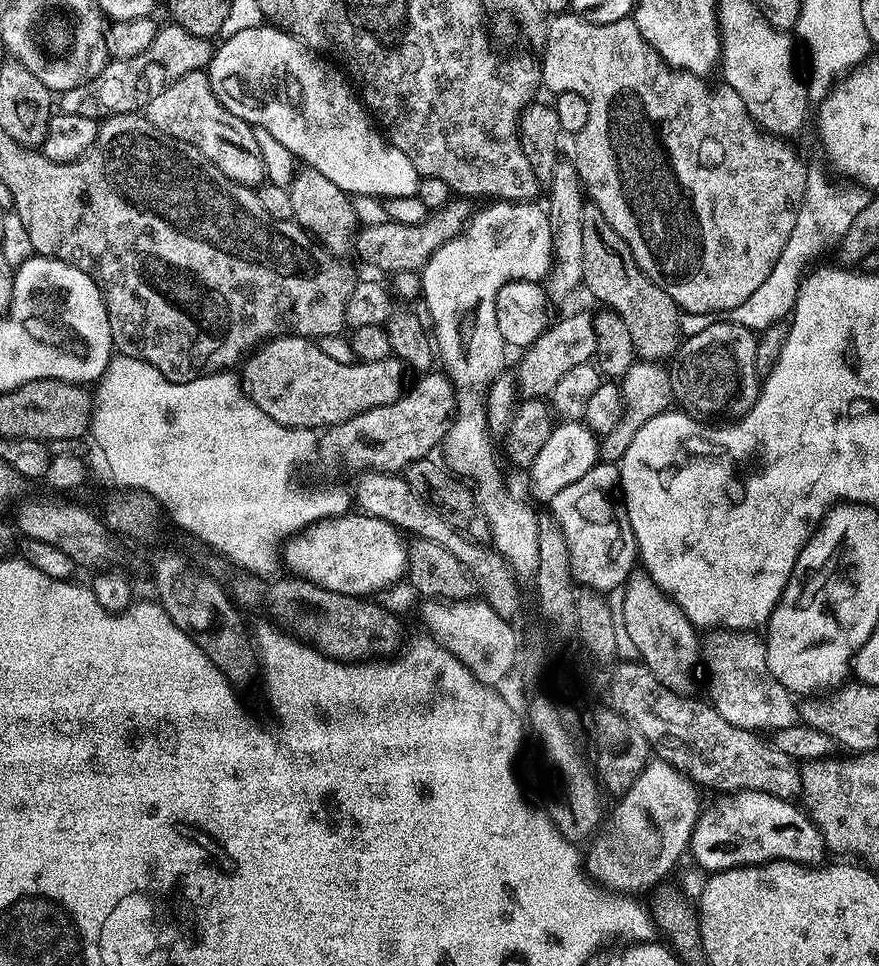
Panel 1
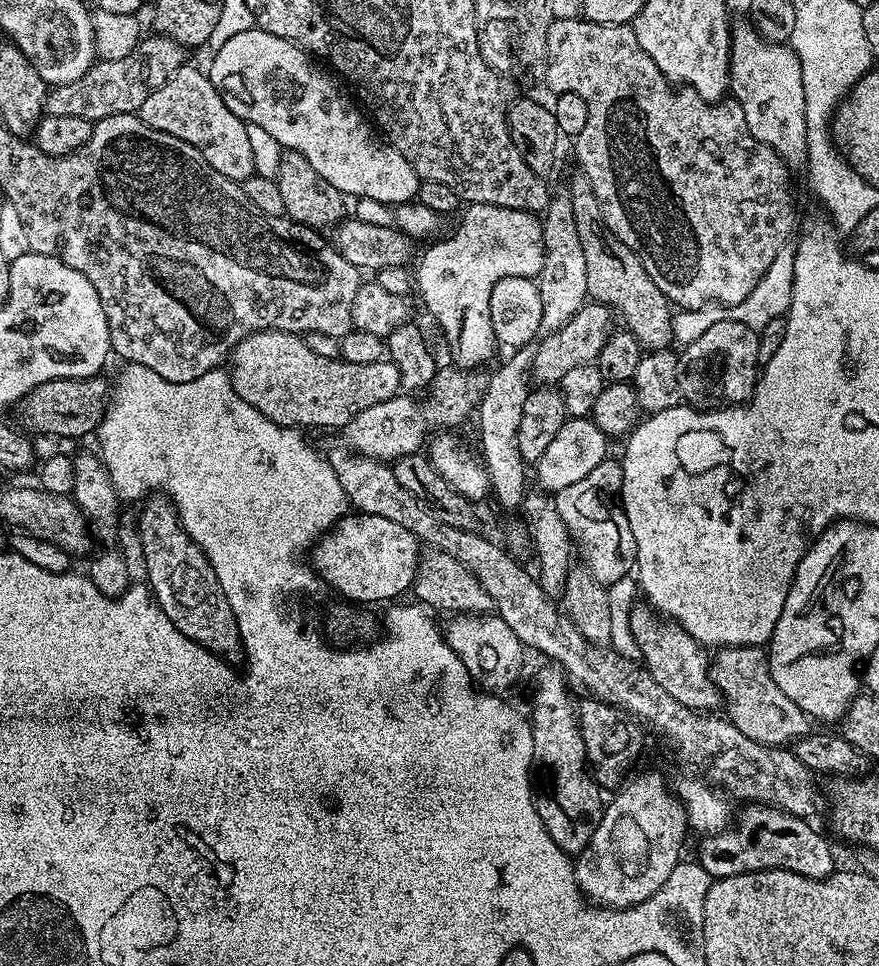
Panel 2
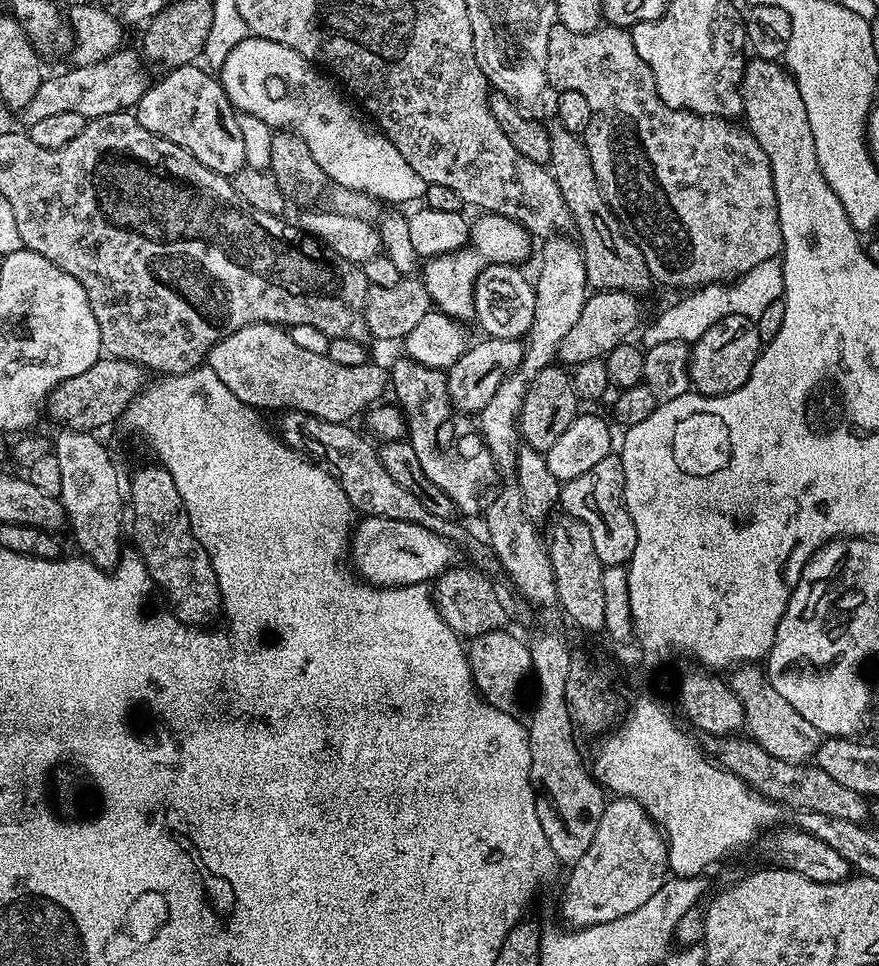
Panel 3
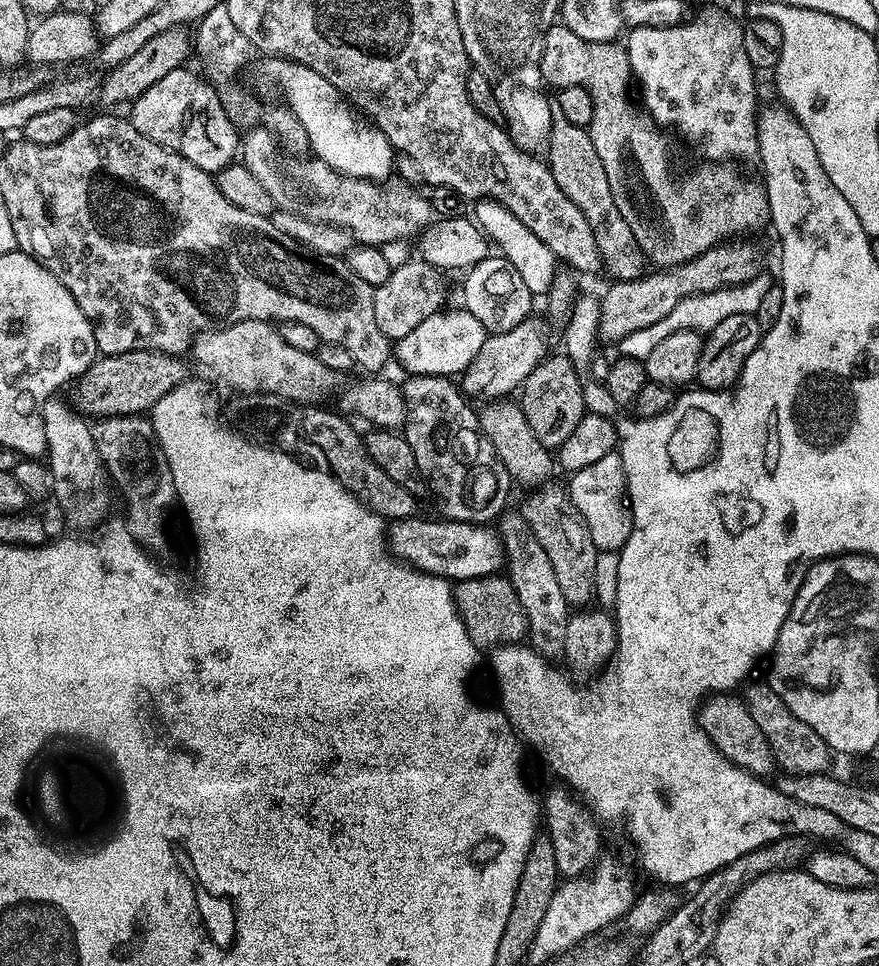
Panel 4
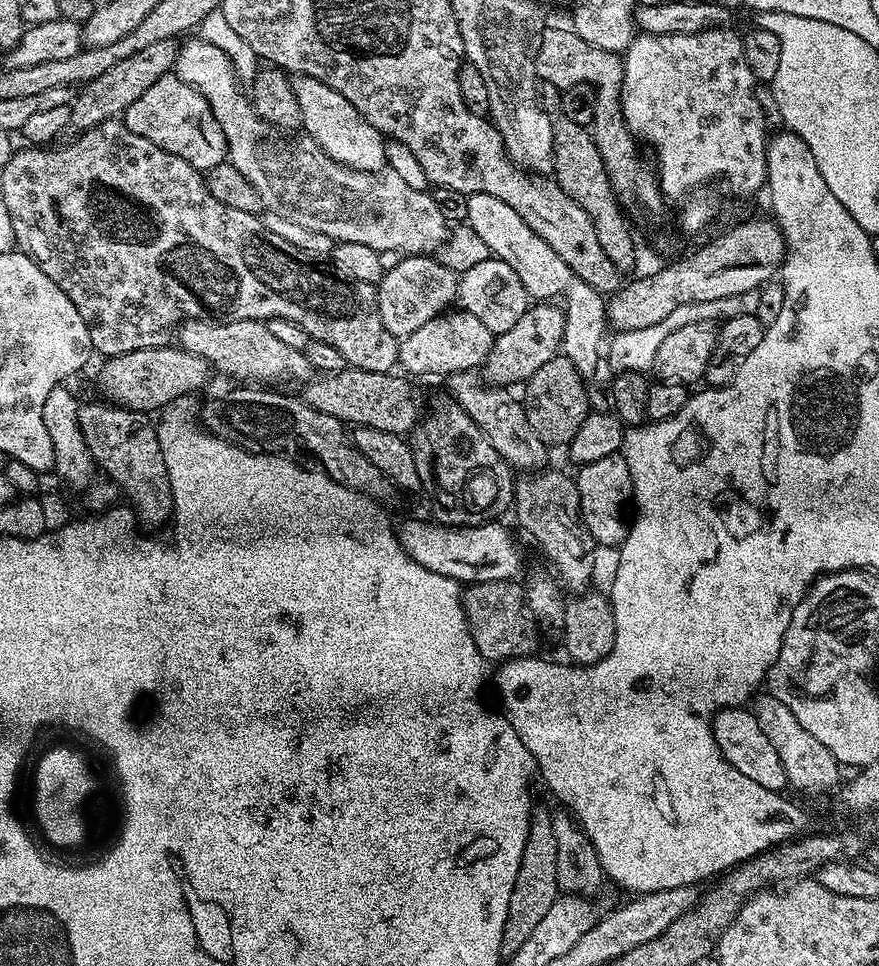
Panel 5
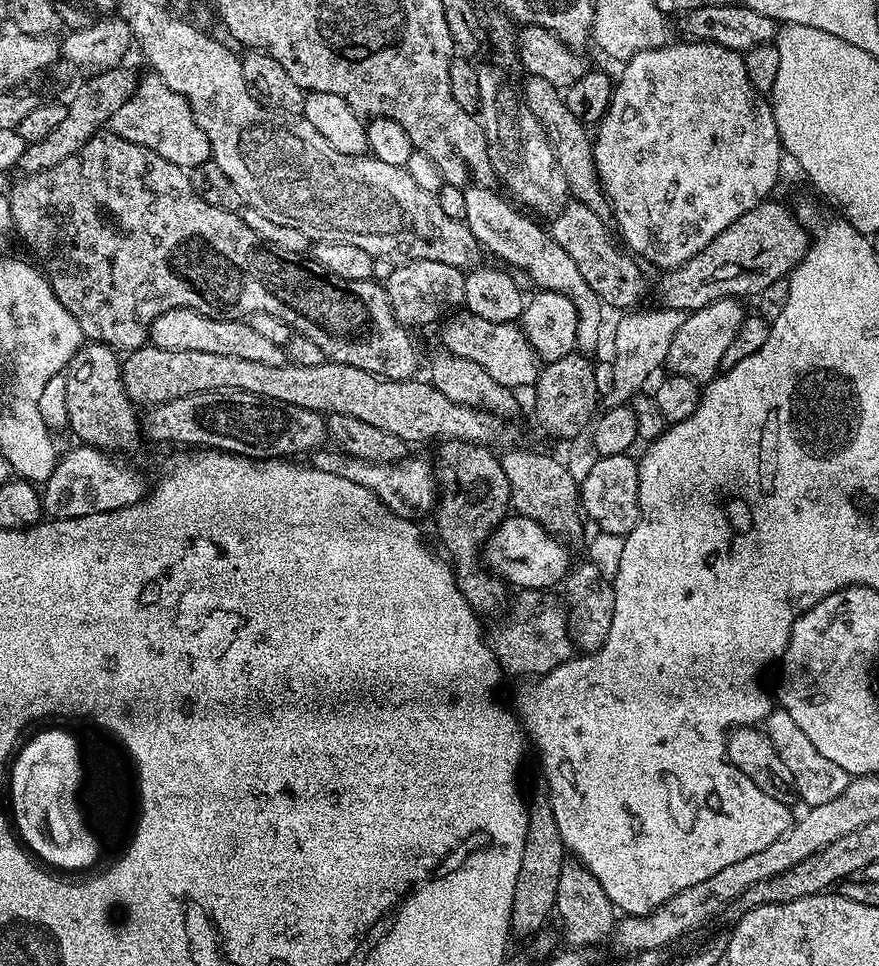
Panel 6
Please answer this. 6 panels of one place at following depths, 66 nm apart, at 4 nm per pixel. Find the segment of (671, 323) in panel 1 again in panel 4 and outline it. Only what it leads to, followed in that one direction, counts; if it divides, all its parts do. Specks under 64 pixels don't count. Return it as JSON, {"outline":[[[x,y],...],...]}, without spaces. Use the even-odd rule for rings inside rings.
{"outline":[[[555,107],[552,110],[546,163],[554,174],[554,182],[558,182],[558,190],[562,190],[562,194],[566,194],[566,198],[570,198],[570,202],[574,202],[578,210],[582,210],[582,218],[586,218],[594,234],[603,271],[605,273],[608,271],[613,281],[638,280],[645,275],[644,251],[634,238],[634,230],[626,226],[626,218],[622,218],[622,210],[618,210],[614,194],[610,194],[606,169],[602,167],[602,158],[598,158],[598,150],[594,150],[594,142],[590,138],[588,129],[574,126],[574,122],[566,122],[562,110]]]}

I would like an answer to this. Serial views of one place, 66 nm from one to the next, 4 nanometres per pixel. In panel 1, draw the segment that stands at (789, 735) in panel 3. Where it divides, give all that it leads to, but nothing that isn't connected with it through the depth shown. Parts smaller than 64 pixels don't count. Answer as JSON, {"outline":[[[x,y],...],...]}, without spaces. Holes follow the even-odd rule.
{"outline":[[[745,629],[709,631],[701,645],[701,659],[712,674],[709,703],[730,725],[753,730],[775,730],[797,723],[798,710],[794,704],[792,706],[793,693],[786,691],[769,674],[767,643],[761,635]],[[720,660],[728,660],[728,664],[720,664]]]}

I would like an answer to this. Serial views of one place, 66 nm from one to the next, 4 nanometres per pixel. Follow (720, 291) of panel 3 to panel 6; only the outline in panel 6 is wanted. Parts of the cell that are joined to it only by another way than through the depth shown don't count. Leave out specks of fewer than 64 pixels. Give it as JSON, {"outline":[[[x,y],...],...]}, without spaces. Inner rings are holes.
{"outline":[[[661,307],[661,312],[640,312],[628,310],[616,324],[612,332],[612,354],[610,361],[614,366],[614,386],[606,396],[612,406],[624,406],[641,391],[644,379],[652,368],[665,363],[668,343],[674,338],[678,326],[682,326],[686,313],[677,308]]]}

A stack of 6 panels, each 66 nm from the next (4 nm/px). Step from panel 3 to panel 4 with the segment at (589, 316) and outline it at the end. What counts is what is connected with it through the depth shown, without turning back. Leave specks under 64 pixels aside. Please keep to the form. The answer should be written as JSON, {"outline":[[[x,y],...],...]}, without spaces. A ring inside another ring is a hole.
{"outline":[[[717,245],[696,260],[680,264],[671,270],[652,270],[638,280],[617,280],[609,283],[604,301],[600,300],[598,304],[599,339],[612,346],[619,345],[620,340],[626,338],[626,334],[634,334],[634,330],[646,330],[646,326],[654,326],[654,322],[666,318],[666,314],[670,314],[670,310],[674,310],[674,306],[682,302],[682,298],[753,280],[758,275],[755,250],[748,246],[734,245]]]}

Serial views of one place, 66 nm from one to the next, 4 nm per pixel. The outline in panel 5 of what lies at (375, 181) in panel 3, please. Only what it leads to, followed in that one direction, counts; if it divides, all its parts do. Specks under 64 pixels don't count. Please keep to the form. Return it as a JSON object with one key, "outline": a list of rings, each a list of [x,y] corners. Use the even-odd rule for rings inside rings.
{"outline":[[[309,76],[293,79],[291,83],[298,105],[298,116],[304,119],[303,131],[331,160],[356,172],[376,174],[385,167],[385,137],[374,126],[365,122],[362,114],[358,114],[358,110],[354,110],[354,106],[350,106],[350,102],[346,102],[346,98],[338,94],[338,90]]]}

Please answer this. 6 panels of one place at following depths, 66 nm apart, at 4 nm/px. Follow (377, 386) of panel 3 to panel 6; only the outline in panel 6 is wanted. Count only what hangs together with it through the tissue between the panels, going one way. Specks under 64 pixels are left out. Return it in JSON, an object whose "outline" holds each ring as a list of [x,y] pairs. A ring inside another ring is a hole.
{"outline":[[[189,308],[166,310],[156,319],[150,329],[150,340],[157,348],[166,350],[202,350],[202,354],[230,354],[234,358],[246,358],[249,362],[264,362],[266,366],[285,363],[283,347],[273,344],[259,335],[243,319],[225,320],[218,316],[198,314]]]}

